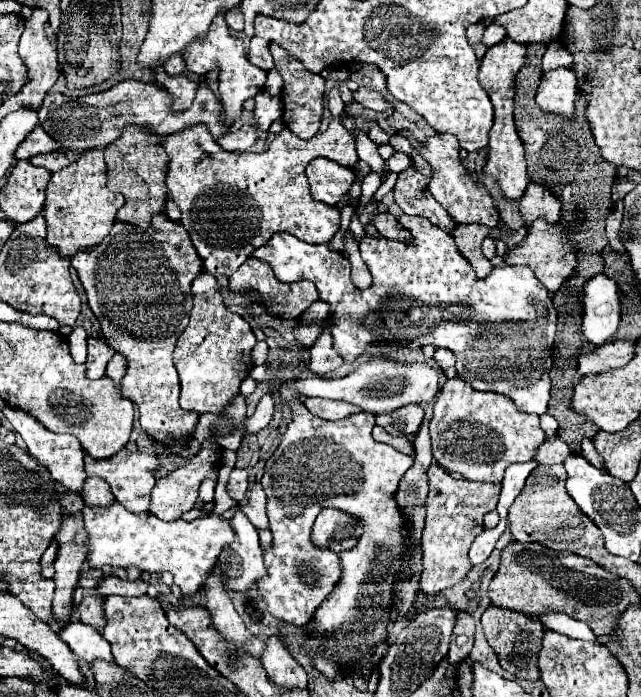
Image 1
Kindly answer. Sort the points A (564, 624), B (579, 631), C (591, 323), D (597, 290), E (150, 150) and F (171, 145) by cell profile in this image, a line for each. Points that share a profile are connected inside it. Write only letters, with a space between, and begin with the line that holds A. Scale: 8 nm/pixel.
A B
C D
E
F

